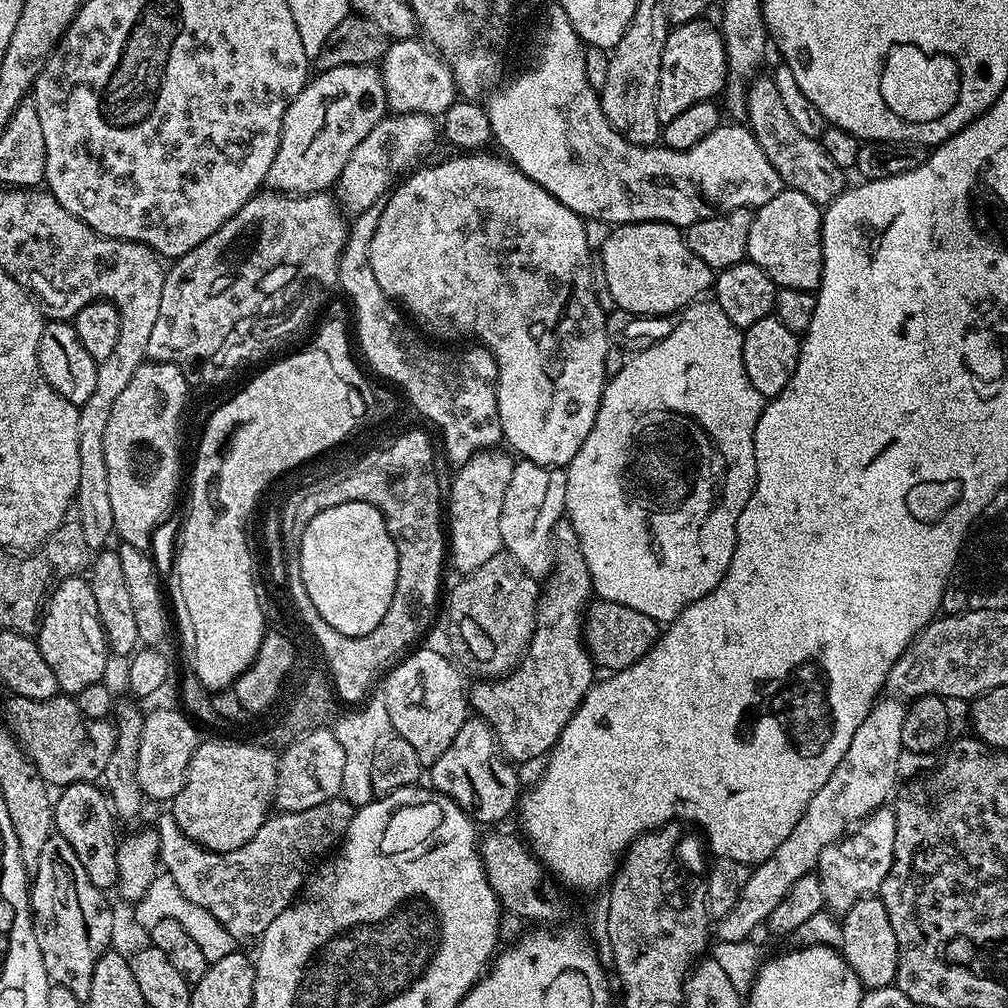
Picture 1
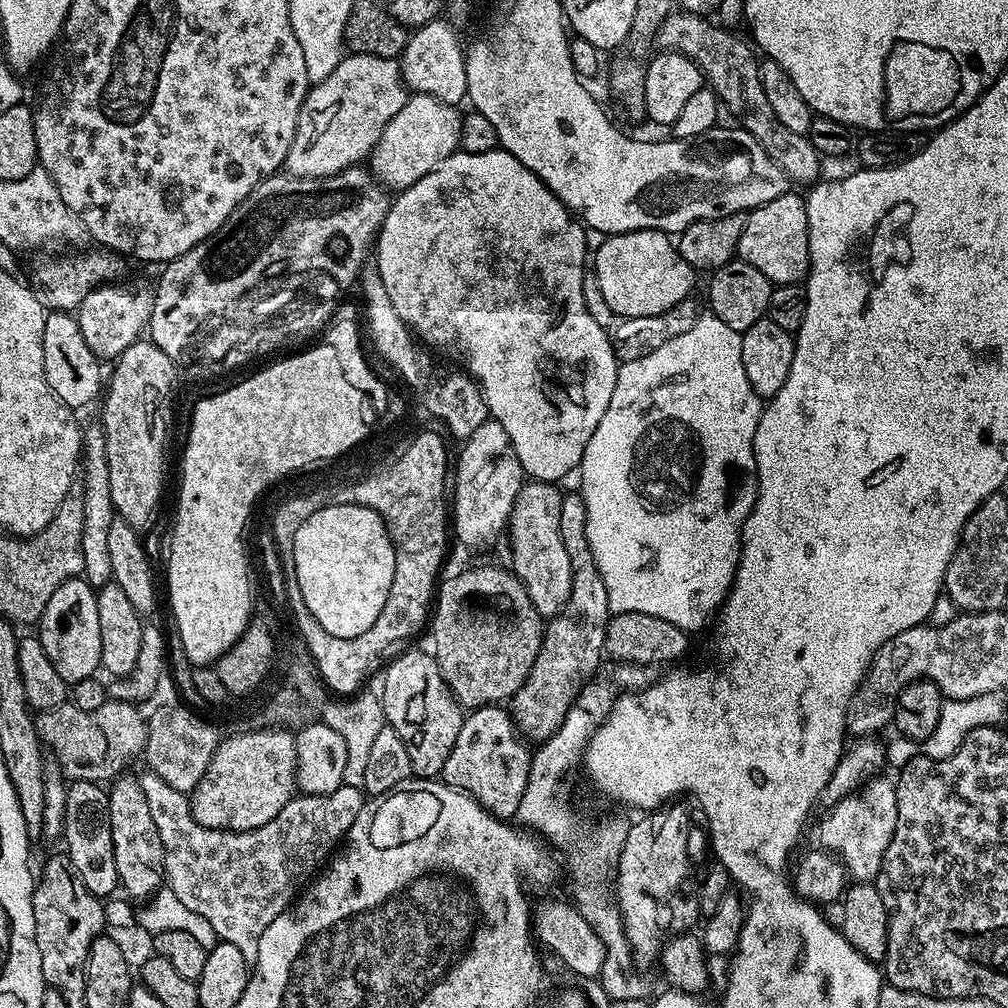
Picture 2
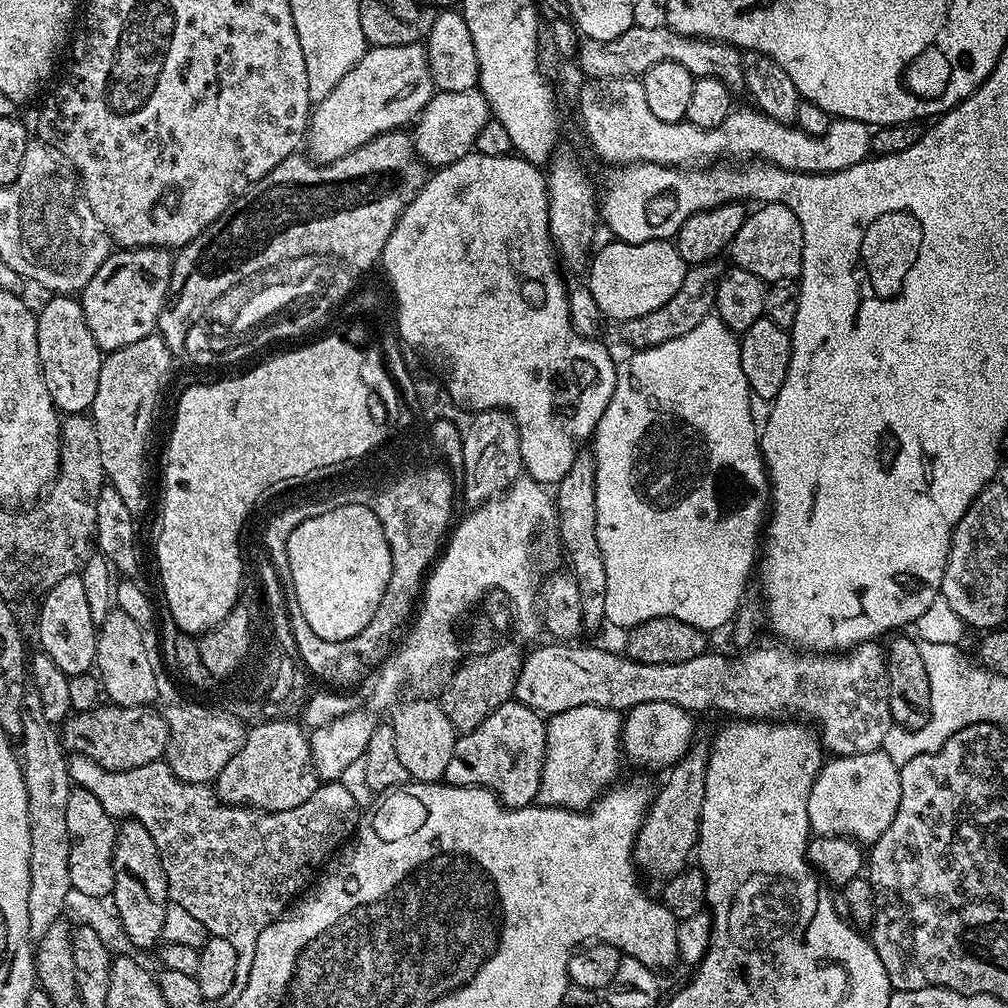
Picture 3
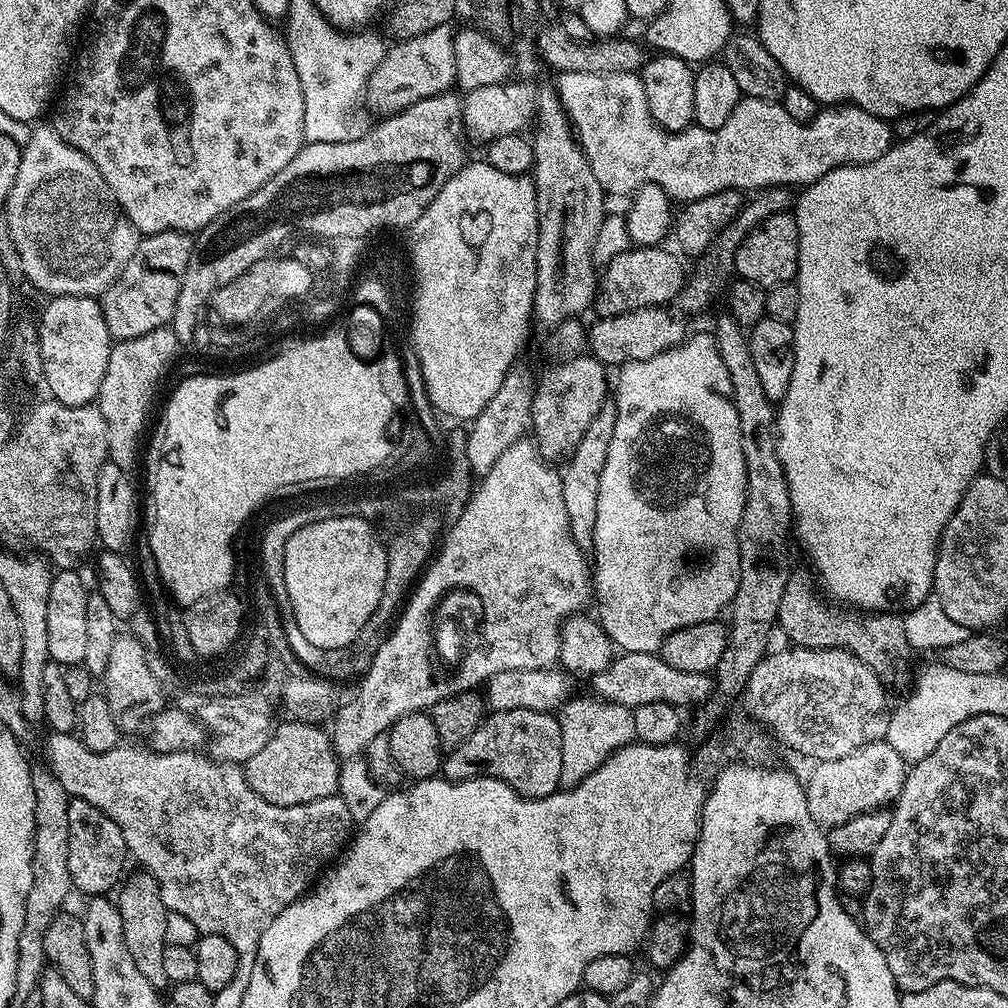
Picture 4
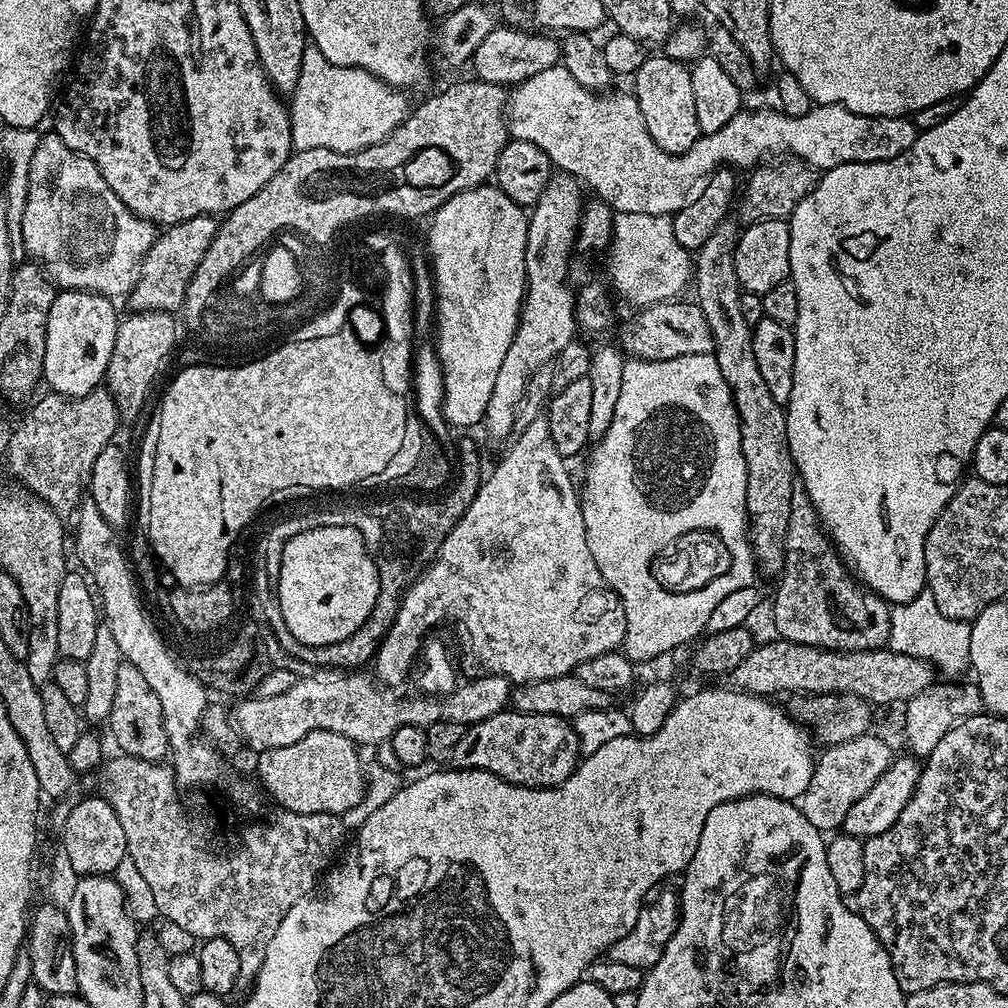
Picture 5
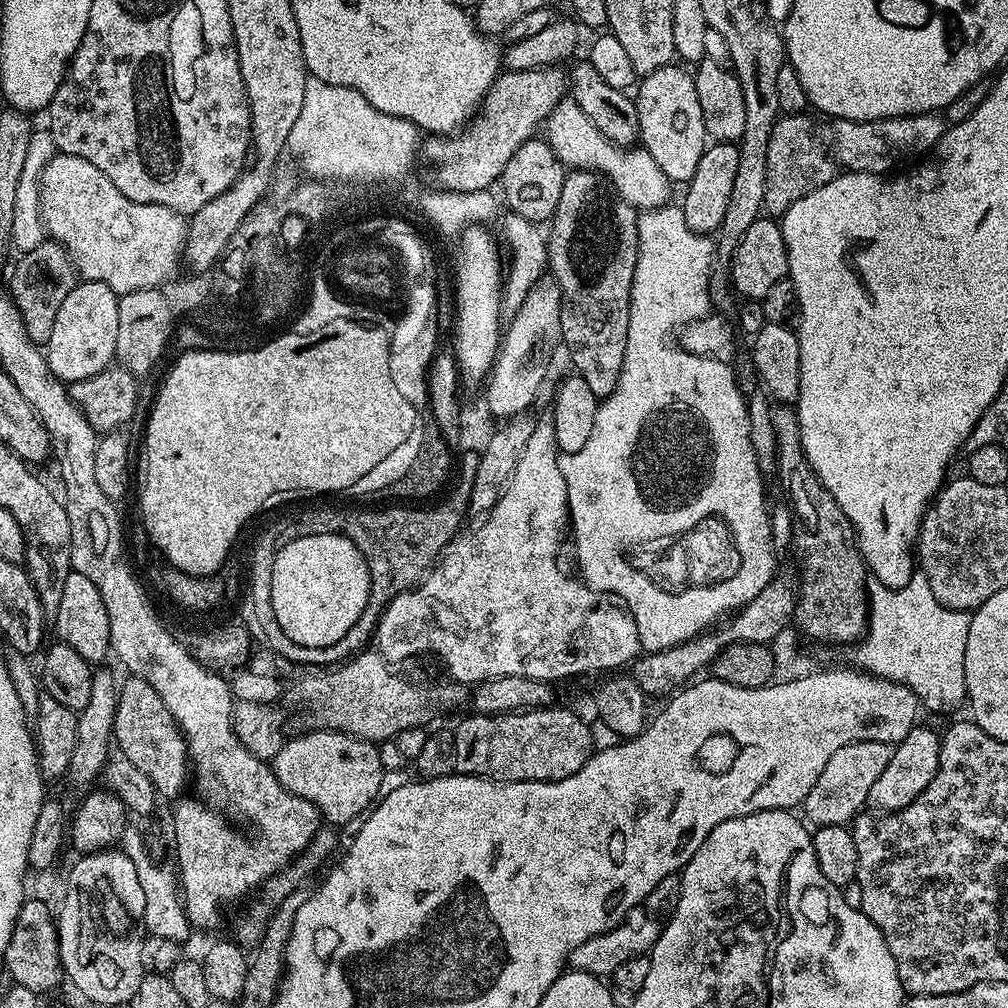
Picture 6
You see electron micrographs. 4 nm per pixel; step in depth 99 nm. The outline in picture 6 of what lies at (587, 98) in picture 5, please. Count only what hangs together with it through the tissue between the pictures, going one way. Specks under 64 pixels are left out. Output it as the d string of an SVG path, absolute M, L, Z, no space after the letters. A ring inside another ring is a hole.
M565 98L558 106L554 106L554 110L543 125L542 132L556 157L564 163L565 169L599 172L632 208L647 210L669 203L670 182L666 174L662 174L658 162L650 158L646 149L642 146L628 147L610 143L600 133L598 126L594 126L594 122L590 122L590 118L582 114L582 110L572 99ZM923 112L917 116L895 116L881 120L833 119L830 152L837 165L849 172L875 172L888 174L899 160L908 160L919 152L931 153L946 131L939 115Z

